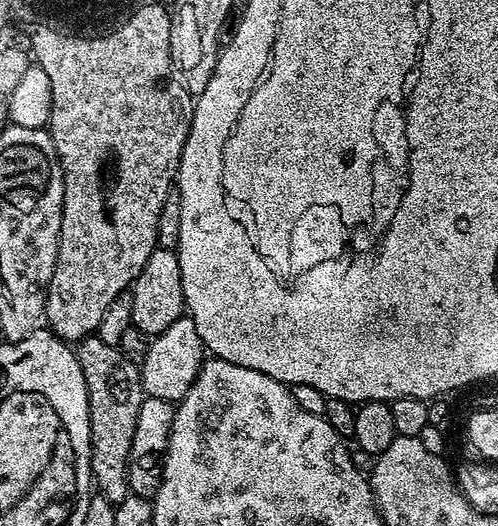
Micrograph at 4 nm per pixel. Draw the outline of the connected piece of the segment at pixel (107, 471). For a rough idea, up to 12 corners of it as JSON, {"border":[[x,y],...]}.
{"border":[[77,341],[90,403],[90,474],[116,506],[144,399],[139,365]]}

